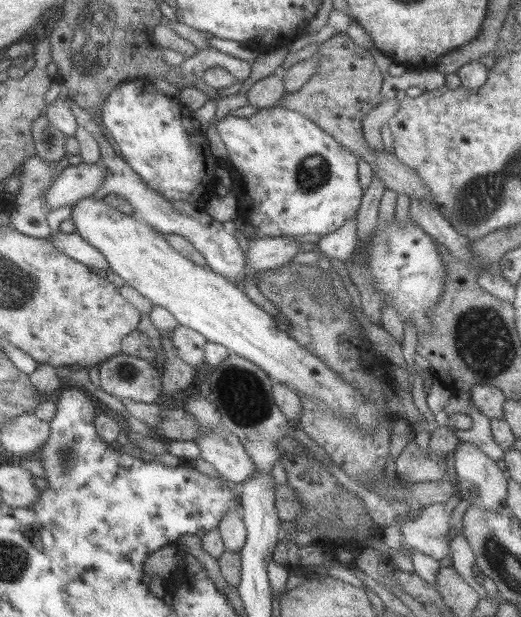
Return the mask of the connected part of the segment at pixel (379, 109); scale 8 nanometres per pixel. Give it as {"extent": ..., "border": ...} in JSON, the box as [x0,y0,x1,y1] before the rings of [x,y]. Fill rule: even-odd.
{"extent":[361,98,399,154],"border":[[[389,98],[375,105],[363,119],[361,119],[361,133],[369,148],[379,154],[384,151],[383,142],[379,137],[379,129],[388,123],[389,118],[399,109],[399,100]]]}

